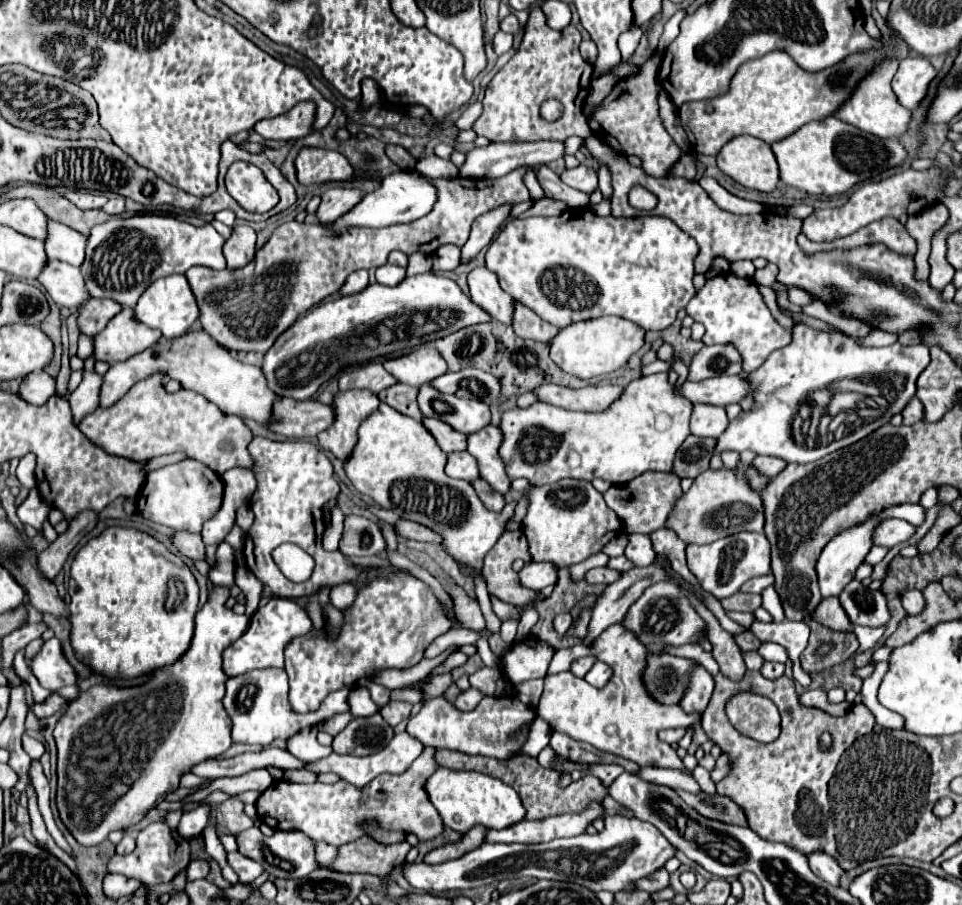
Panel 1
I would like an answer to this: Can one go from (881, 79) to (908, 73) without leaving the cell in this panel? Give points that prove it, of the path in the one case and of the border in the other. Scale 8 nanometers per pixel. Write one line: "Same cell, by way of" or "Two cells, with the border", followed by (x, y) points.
Two cells, with the border (900, 60), (900, 65), (893, 77), (891, 87), (894, 96), (897, 97), (897, 101), (903, 107), (912, 110)

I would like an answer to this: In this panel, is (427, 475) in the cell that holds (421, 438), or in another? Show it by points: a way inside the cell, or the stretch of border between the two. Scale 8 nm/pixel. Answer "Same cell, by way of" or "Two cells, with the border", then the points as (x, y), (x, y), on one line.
Same cell, by way of (421, 457)

